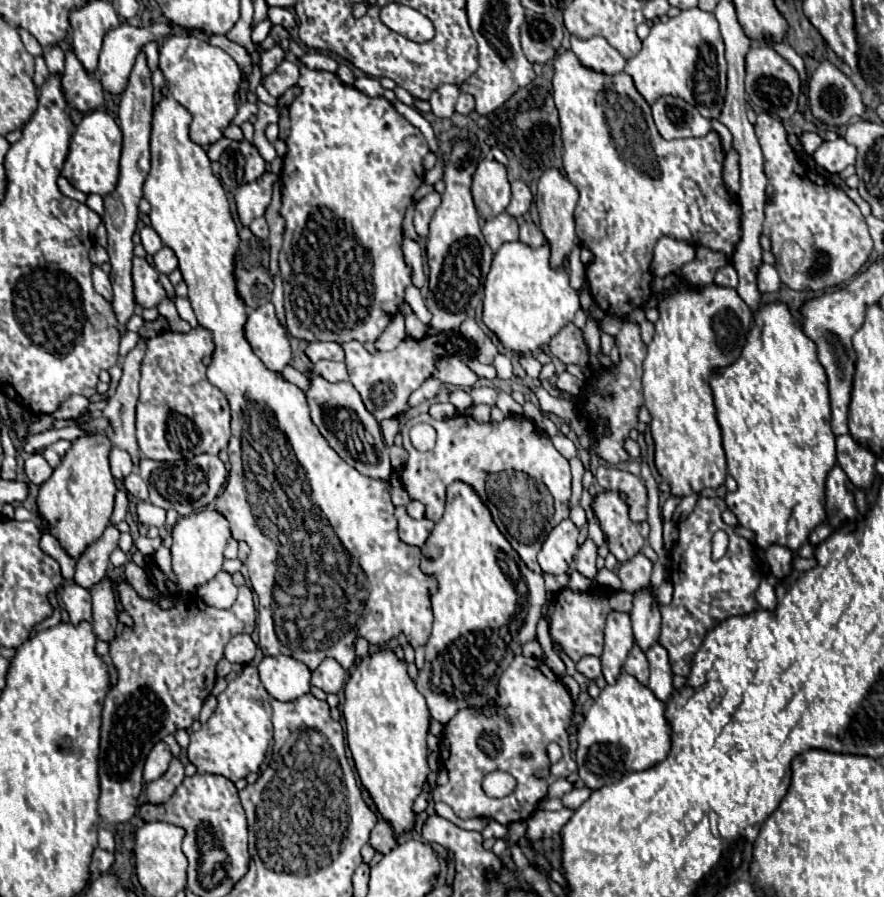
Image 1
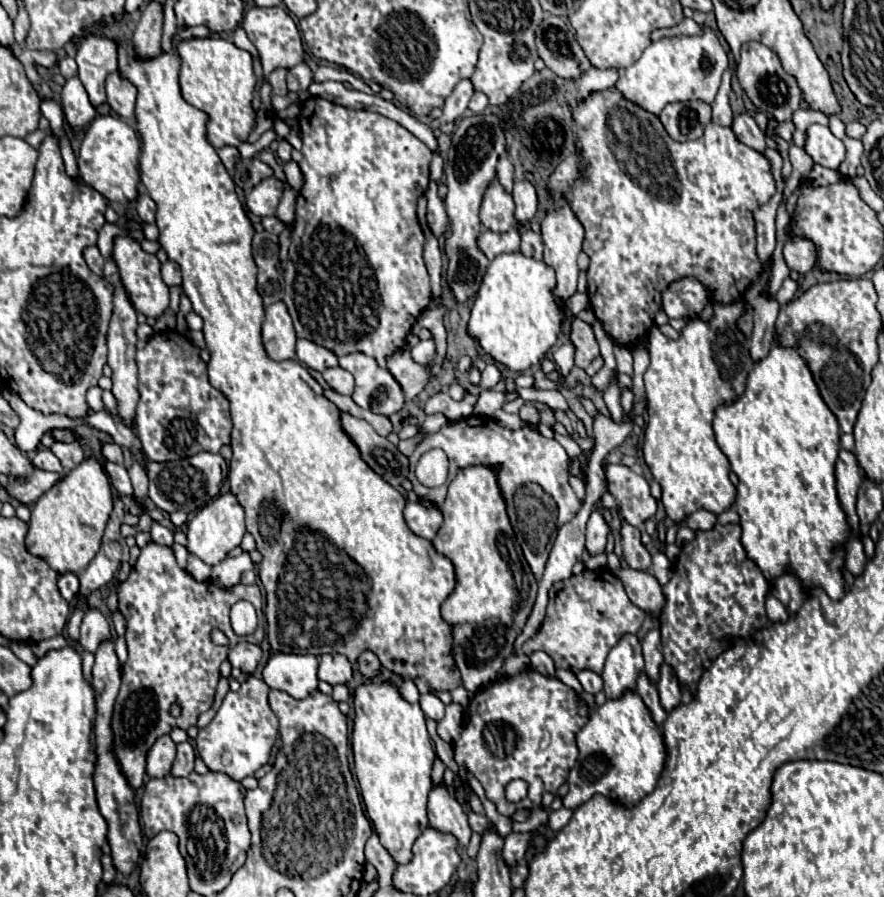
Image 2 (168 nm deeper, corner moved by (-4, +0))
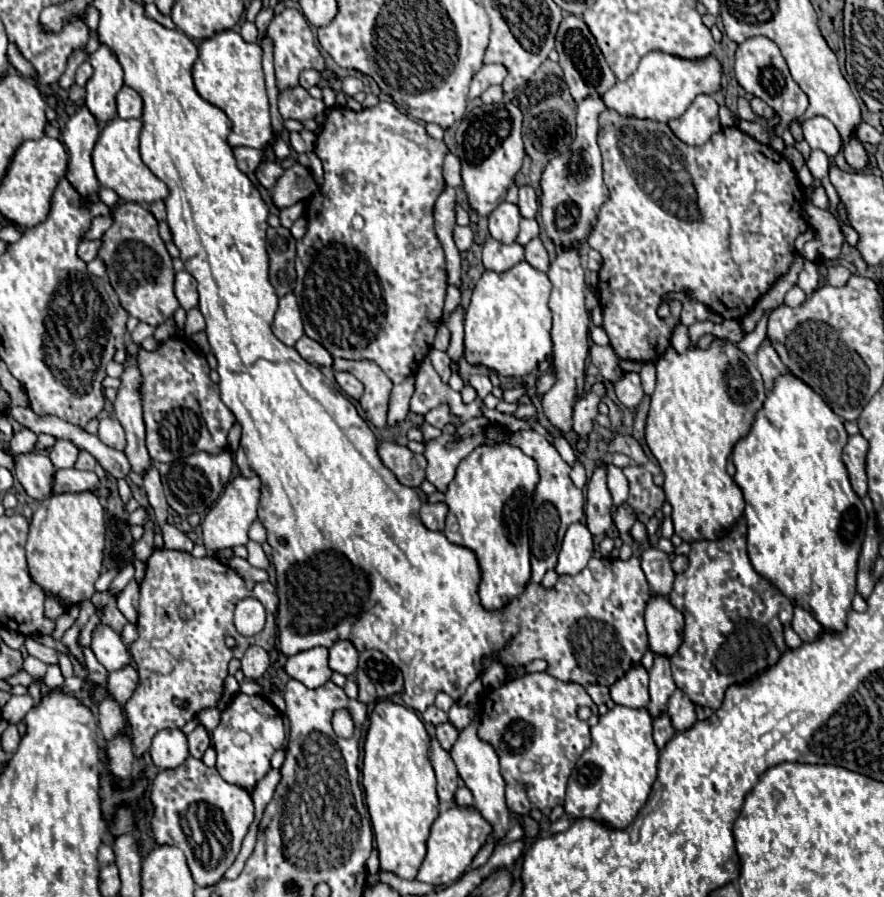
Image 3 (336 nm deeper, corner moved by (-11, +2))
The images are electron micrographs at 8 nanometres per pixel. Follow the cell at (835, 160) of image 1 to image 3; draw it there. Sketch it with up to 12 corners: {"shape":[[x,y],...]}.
{"shape":[[826,117],[806,119],[802,133],[812,149],[834,159],[844,147]]}

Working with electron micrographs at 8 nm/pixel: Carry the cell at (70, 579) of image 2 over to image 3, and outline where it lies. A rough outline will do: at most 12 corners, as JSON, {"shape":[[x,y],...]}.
{"shape":[[60,595],[46,597],[46,617],[58,619],[64,607]]}

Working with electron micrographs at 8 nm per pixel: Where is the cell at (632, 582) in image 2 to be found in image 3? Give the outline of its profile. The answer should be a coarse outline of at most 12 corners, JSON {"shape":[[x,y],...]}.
{"shape":[[668,597],[646,603],[654,653],[672,655],[682,643],[684,617]]}

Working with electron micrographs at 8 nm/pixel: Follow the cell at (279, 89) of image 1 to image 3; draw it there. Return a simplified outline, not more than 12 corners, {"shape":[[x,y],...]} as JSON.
{"shape":[[314,69],[300,73],[300,87],[310,89],[320,83],[320,73]]}

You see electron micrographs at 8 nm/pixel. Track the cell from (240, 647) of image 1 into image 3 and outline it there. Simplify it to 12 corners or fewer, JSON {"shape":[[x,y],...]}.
{"shape":[[250,645],[242,657],[246,679],[258,679],[270,667],[270,655]]}

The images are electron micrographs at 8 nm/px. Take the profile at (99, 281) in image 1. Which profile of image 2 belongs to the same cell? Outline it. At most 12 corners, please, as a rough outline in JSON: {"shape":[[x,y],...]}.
{"shape":[[97,245],[83,251],[93,273],[103,275],[103,255]]}

